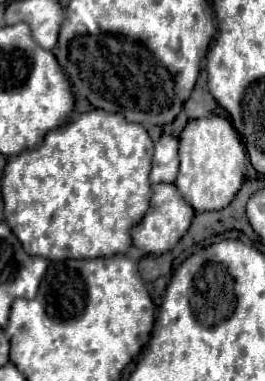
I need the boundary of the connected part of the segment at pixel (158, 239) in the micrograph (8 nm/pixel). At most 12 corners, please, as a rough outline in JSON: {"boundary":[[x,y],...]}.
{"boundary":[[170,183],[152,185],[152,207],[132,229],[148,255],[174,249],[194,209]]}

